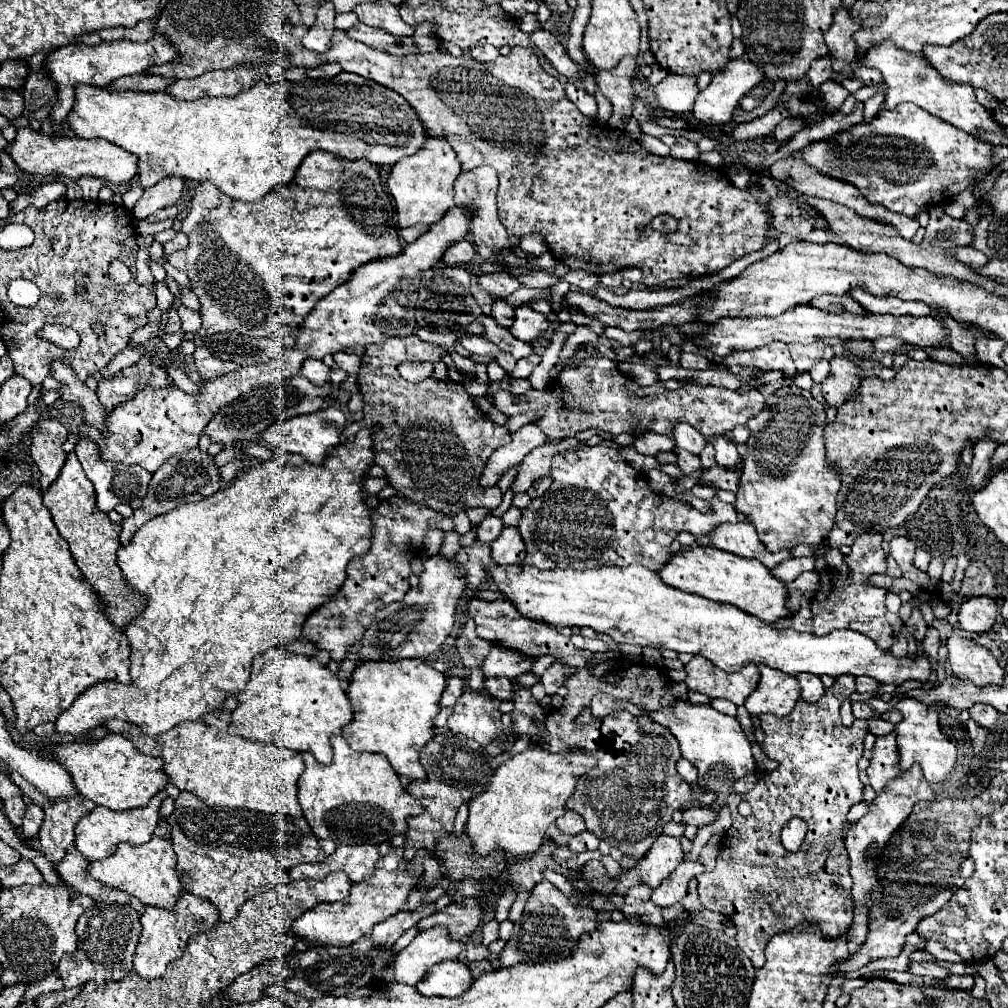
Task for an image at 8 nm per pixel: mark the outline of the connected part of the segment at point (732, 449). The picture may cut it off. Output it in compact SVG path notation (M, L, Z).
M718 436L714 442L714 448L716 448L718 466L728 468L728 470L736 470L740 466L740 454L732 440L728 440L726 436Z

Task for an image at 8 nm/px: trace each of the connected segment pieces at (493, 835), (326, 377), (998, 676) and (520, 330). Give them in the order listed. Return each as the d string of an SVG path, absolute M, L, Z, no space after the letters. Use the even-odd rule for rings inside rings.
M528 748L500 764L488 790L468 804L466 834L472 842L474 854L480 858L492 854L494 850L502 850L506 856L534 854L542 844L546 828L564 814L566 800L572 796L578 776L594 766L596 760L580 752L564 756L536 748Z
M316 358L304 360L300 374L306 376L308 380L312 380L312 384L316 384L316 386L330 382L330 368L322 360L316 360Z
M962 634L946 638L948 662L956 676L964 676L974 684L1000 684L1004 670L998 666L992 652Z
M522 304L516 308L516 316L510 332L522 342L532 342L540 338L548 328L550 328L550 320L546 318L546 314L534 310L530 304Z

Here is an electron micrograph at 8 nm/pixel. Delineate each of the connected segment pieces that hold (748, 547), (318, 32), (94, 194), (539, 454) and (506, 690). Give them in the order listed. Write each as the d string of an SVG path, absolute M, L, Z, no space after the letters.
M722 522L708 534L708 538L710 538L710 544L714 548L732 552L732 554L742 556L742 558L756 558L770 570L776 568L782 560L792 558L788 548L784 548L784 550L780 550L776 554L768 552L764 548L764 544L758 540L756 528L752 524L748 524L748 522L736 522L736 524Z
M320 4L318 12L316 12L314 26L302 38L302 44L306 50L312 50L316 54L328 52L330 38L334 32L334 16L336 16L336 12L334 12L332 4Z
M82 177L78 179L78 184L82 189L82 198L85 201L97 200L100 189L105 185L104 181L92 177Z
M564 438L556 444L544 444L542 448L536 448L532 450L518 466L518 474L514 476L512 480L512 486L510 490L514 494L520 494L520 492L526 492L530 486L534 486L538 480L550 476L550 462L552 462L552 456L562 452L562 450L568 450L568 448L574 448L574 446L580 446L582 442L578 438Z
M486 678L486 692L494 698L510 700L512 698L512 680L508 678Z

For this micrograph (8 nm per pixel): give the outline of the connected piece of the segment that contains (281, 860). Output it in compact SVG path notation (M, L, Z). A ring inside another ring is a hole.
M180 792L174 802L174 812L166 822L172 826L172 846L178 854L178 868L186 872L184 886L188 886L190 894L212 902L222 922L230 922L252 896L288 884L290 868L326 858L326 852L320 848L304 818L296 820L252 810L208 806L192 792Z

